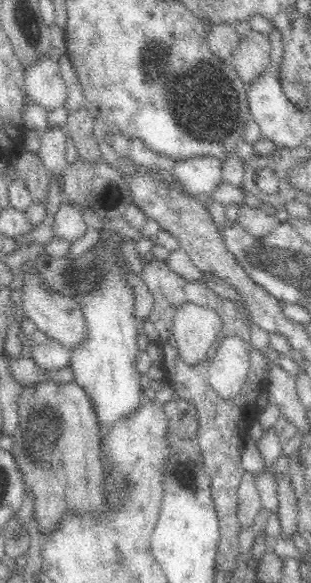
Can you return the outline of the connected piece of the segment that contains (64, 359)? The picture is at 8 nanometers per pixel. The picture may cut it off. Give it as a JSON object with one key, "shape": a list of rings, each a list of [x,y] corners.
{"shape":[[[38,329],[25,342],[30,346],[32,358],[39,368],[59,372],[65,366],[69,366],[73,347],[59,343]]]}

